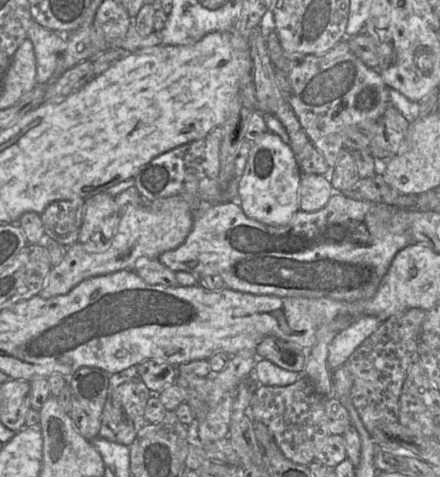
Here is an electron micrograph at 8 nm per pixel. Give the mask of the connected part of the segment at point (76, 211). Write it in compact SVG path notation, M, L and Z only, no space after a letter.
M86 198L55 200L40 213L45 233L69 247L78 242Z

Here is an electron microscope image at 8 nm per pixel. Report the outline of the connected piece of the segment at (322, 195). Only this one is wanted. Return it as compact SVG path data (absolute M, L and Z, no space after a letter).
M302 174L299 189L299 210L316 212L326 206L334 193L329 176Z

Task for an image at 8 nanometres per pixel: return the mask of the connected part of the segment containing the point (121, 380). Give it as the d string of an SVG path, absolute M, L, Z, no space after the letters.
M137 365L110 375L98 436L111 442L130 446L139 430L147 423L145 408L152 394L153 392L149 390L138 373Z

